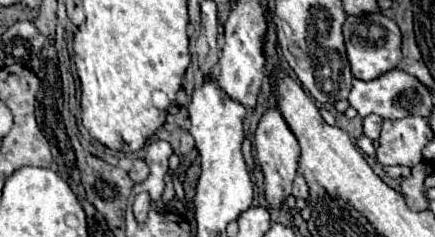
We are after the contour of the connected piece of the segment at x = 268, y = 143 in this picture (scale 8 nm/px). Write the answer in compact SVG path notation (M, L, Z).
M270 107L262 121L258 123L256 135L254 135L254 145L256 145L256 157L264 173L264 193L266 201L272 205L272 209L280 209L286 201L286 197L292 191L292 181L298 173L298 141L292 135L292 131L286 127L286 121L282 119L280 111L276 107Z

